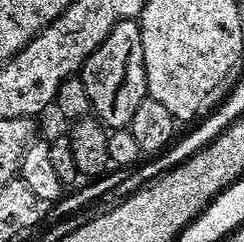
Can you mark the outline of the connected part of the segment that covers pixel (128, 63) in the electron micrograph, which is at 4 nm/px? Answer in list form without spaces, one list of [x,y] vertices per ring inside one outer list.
[[[139,20],[118,23],[118,27],[114,27],[114,31],[110,31],[102,43],[98,43],[94,55],[86,59],[78,76],[86,87],[88,104],[95,120],[109,131],[126,129],[130,119],[134,119],[138,103],[142,103],[142,99],[148,96]]]

